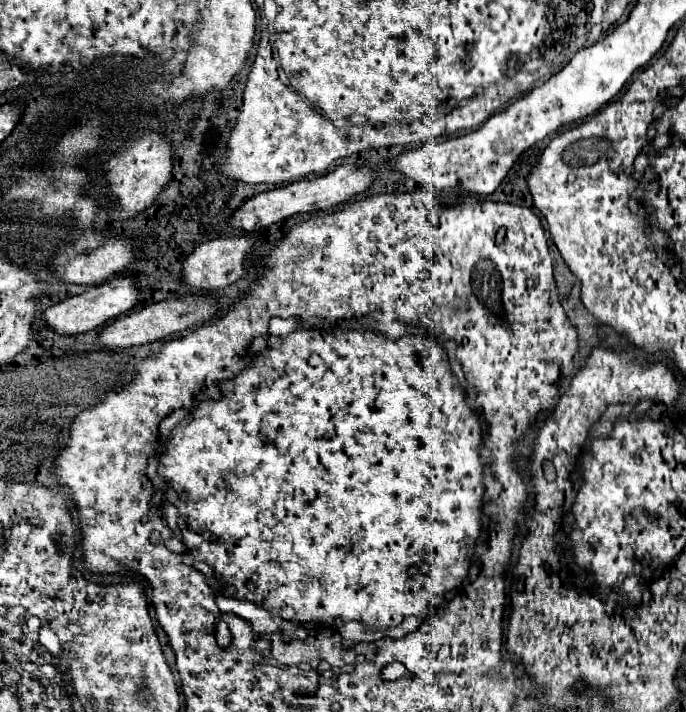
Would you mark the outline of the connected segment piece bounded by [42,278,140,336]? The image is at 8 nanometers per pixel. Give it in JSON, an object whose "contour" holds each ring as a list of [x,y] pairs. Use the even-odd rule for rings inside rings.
{"contour":[[[116,278],[116,280],[104,282],[102,286],[88,288],[86,292],[82,292],[78,296],[66,298],[64,302],[54,304],[52,308],[42,312],[42,320],[54,334],[74,336],[74,334],[88,332],[88,330],[112,320],[118,314],[124,314],[124,312],[132,310],[138,304],[138,296],[140,296],[140,290],[134,286],[132,278]]]}

